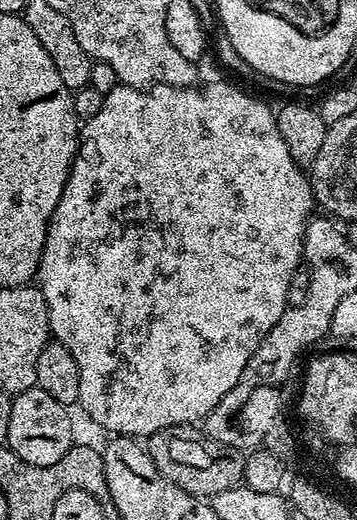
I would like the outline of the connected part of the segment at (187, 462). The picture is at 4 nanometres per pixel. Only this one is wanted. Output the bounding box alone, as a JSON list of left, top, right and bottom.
[146,424,245,499]

